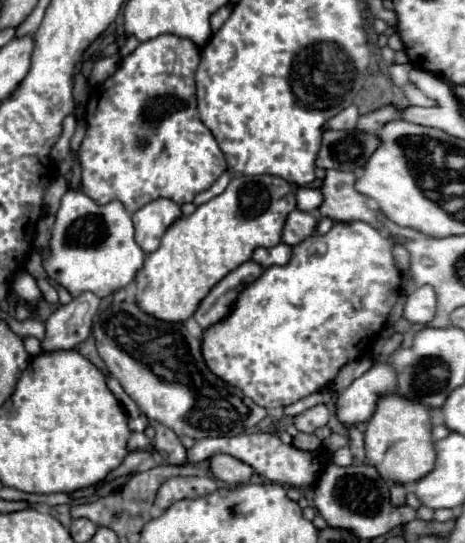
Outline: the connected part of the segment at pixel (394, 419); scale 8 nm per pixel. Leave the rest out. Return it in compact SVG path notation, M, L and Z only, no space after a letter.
M397 391L381 395L373 417L365 425L367 461L377 467L383 479L391 479L403 485L415 483L417 479L427 475L435 463L431 427L433 423L429 407L421 407L421 403L413 403L413 399L397 395Z

